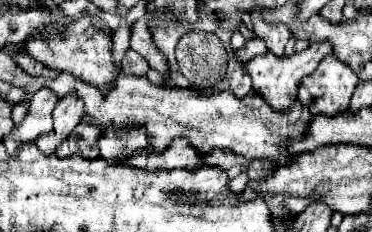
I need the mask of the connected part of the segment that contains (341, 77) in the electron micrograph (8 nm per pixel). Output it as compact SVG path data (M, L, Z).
M328 55L324 61L320 61L312 75L304 77L298 91L298 101L314 115L334 117L348 111L356 85L356 73L352 73L352 69L346 65L340 65L336 57Z

